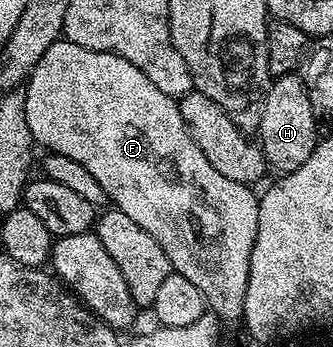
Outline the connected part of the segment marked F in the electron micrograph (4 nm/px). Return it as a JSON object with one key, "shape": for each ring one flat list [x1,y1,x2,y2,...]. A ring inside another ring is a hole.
{"shape":[[60,39,41,56,26,82,25,119,36,143,42,148,44,145,44,150,81,163,105,187,108,202,125,211,137,227,149,231,161,243,161,251,169,255,172,270,196,285,207,300,208,310,220,322,238,322,242,318,253,243,257,239,259,197,251,194,248,186,225,179,209,163,205,151,192,139,185,119,181,119,176,98,157,91,157,86,142,71,137,71,129,59,105,51,89,51,89,47,77,47,77,43]]}

